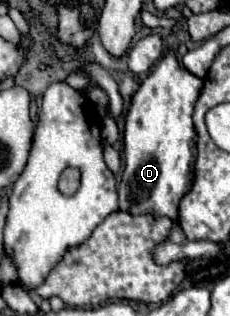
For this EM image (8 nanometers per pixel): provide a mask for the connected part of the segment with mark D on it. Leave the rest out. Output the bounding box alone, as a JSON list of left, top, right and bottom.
[118,50,202,218]

